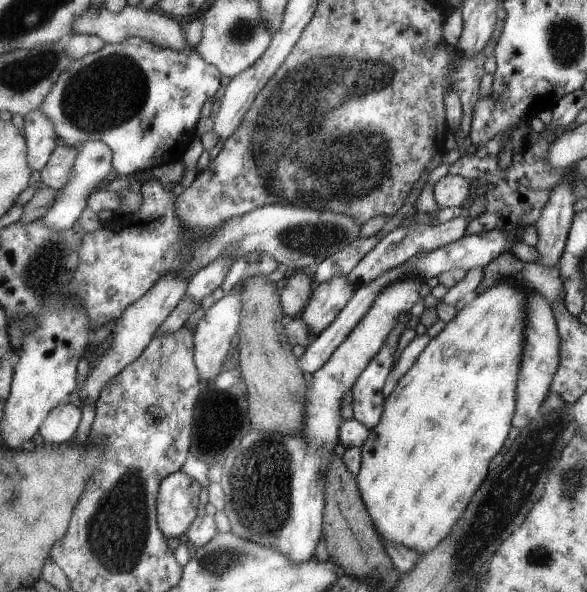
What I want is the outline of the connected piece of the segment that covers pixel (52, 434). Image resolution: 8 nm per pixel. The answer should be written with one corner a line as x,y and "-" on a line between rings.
65,403
54,408
42,422
39,430
47,444
63,444
74,438
81,424
81,410
75,403

